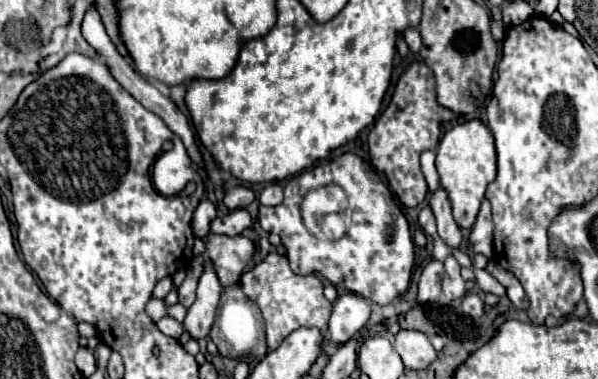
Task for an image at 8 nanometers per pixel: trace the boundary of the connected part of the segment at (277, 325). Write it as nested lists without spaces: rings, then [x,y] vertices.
[[[268,254],[252,270],[244,272],[240,278],[240,288],[244,294],[258,304],[266,320],[268,348],[276,350],[280,342],[298,328],[318,328],[322,336],[328,334],[328,318],[332,314],[332,304],[324,298],[324,286],[316,274],[298,276],[290,270],[288,258],[280,254]]]

